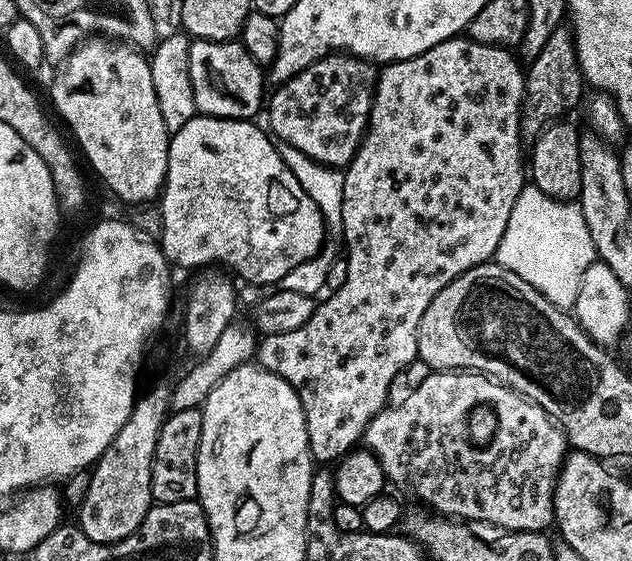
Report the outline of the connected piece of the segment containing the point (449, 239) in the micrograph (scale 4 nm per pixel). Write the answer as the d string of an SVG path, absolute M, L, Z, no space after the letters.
M458 36L449 38L443 44L435 44L435 48L427 48L427 52L419 56L411 56L407 60L391 62L380 67L377 87L373 89L369 126L361 137L361 146L343 170L345 179L340 233L345 234L345 242L349 245L347 280L343 280L341 287L328 295L330 298L326 302L318 301L314 305L311 320L307 320L303 328L295 328L295 332L264 335L258 341L255 355L256 361L264 370L275 372L275 376L287 380L287 384L295 388L303 404L309 451L314 463L336 463L364 439L367 424L371 424L373 417L385 409L390 401L389 389L392 388L393 381L396 378L398 381L399 375L417 358L419 320L423 320L427 304L431 304L431 300L435 300L435 296L443 288L447 288L451 280L479 264L490 261L497 253L499 240L503 240L503 232L507 228L507 220L511 220L511 208L515 208L519 192L527 185L527 162L523 154L521 158L521 119L525 104L526 71L520 66L522 63L509 54L512 53L504 46L488 46L479 44L468 36Z

